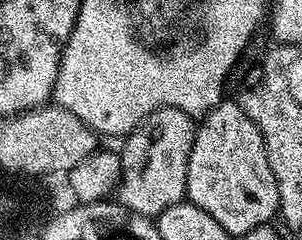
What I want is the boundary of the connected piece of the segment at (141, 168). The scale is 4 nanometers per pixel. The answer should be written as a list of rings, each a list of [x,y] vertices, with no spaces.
[[[161,107],[144,119],[135,130],[124,136],[125,148],[120,148],[121,182],[117,184],[115,192],[116,202],[129,210],[156,217],[171,209],[171,205],[182,202],[186,198],[187,163],[191,157],[191,145],[195,141],[197,123],[194,116],[183,113],[177,107]]]

